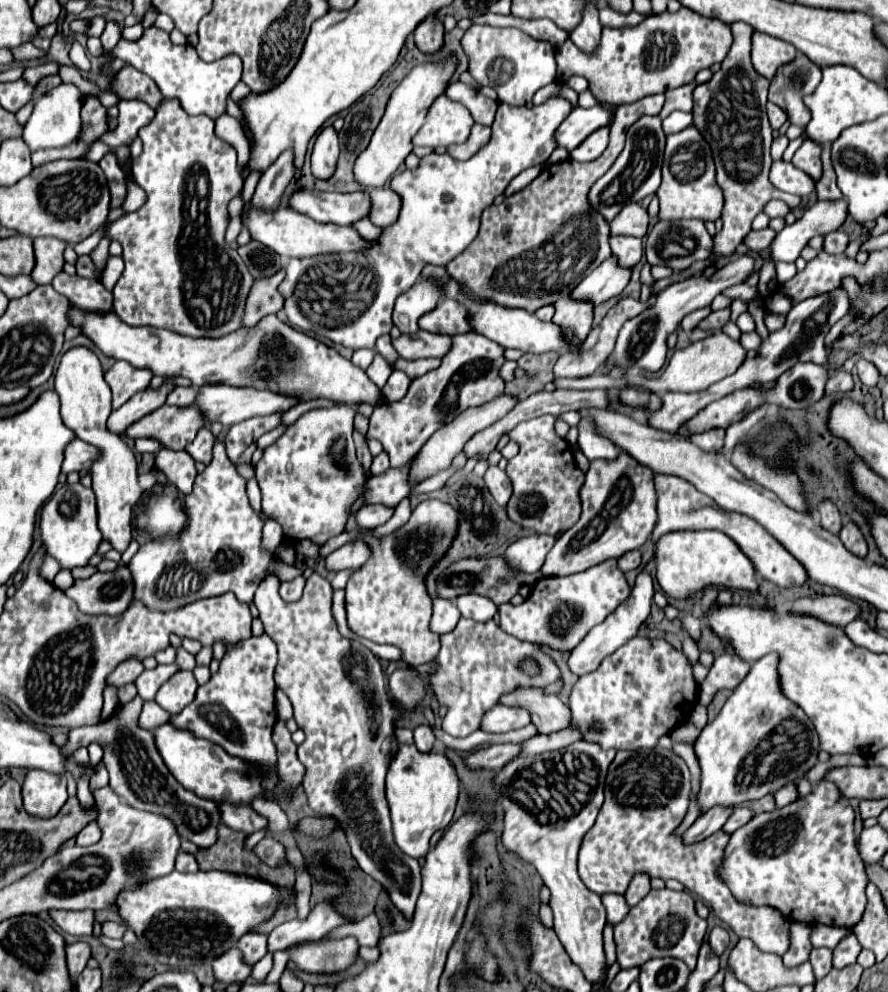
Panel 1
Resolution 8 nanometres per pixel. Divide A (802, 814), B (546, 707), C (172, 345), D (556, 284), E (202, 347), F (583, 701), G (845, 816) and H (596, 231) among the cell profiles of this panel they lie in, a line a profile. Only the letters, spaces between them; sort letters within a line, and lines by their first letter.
A G
B
C E
D H
F

